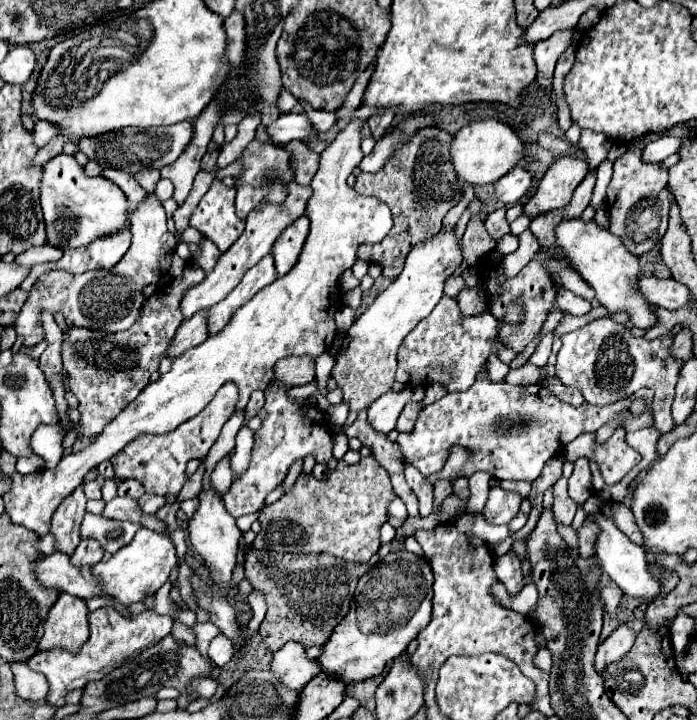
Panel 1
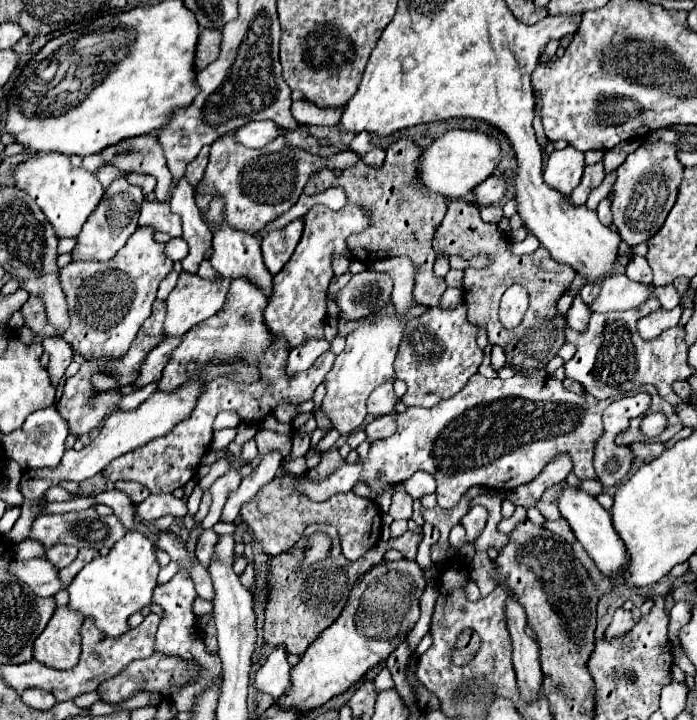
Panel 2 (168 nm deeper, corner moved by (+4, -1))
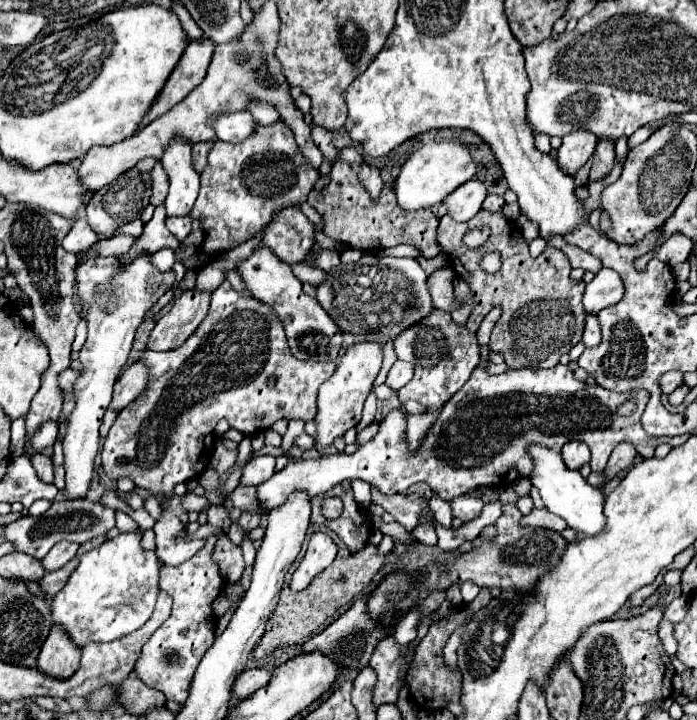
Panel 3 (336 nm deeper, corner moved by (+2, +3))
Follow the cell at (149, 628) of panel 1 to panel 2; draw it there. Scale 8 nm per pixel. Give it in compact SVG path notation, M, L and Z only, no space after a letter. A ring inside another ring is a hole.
M150 612L140 626L136 626L134 630L128 630L124 636L120 636L116 640L110 640L92 624L92 620L84 620L82 630L80 630L82 654L80 654L80 662L78 662L76 668L72 668L72 670L52 670L52 668L40 664L38 660L30 660L28 664L18 664L18 666L2 666L4 684L10 686L12 690L16 690L18 694L22 694L26 688L40 688L40 690L46 690L46 692L54 694L58 702L74 700L76 696L80 696L84 692L96 690L104 680L110 680L110 678L118 676L130 662L152 656L154 654L152 644L154 644L154 638L156 638L158 624L160 624L160 616Z

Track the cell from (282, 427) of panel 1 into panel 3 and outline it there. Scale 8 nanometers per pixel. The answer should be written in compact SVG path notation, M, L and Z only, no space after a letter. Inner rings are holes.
M256 456L254 460L248 460L248 464L244 466L240 484L242 486L258 486L258 484L266 482L274 474L274 466L276 466L274 456Z

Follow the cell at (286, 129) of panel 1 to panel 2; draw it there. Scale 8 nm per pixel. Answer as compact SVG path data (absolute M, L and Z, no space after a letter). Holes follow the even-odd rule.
M270 120L248 122L234 132L234 138L238 144L242 144L246 148L262 148L264 144L272 142L278 136L278 130L280 128L276 124L272 124Z

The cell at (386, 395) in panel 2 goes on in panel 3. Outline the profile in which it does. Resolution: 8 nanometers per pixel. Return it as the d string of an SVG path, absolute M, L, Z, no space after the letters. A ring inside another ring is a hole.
M396 360L388 372L386 386L390 386L392 390L400 390L404 384L408 384L412 380L412 374L414 374L414 366L410 362Z

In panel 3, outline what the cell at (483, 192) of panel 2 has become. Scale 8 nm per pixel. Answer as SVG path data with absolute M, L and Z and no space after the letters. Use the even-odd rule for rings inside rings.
M468 180L466 184L462 184L460 188L456 188L444 202L448 206L448 214L458 220L458 222L466 222L470 220L480 208L482 202L486 198L488 190L486 184L480 180Z

